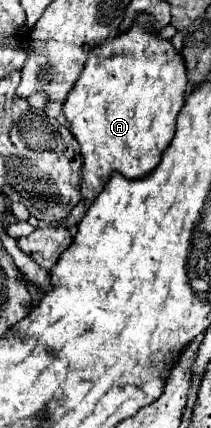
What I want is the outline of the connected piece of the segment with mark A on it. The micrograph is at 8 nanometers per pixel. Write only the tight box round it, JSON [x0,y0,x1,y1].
[64,16,186,204]

